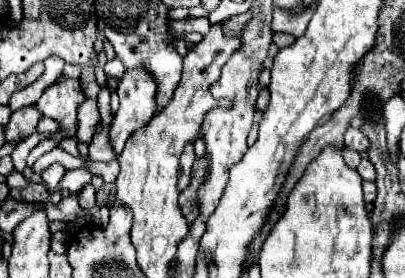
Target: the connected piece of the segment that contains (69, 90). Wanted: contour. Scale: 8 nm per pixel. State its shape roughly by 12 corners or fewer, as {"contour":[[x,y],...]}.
{"contour":[[58,79],[34,107],[60,123],[56,139],[76,137],[86,95],[76,79]]}

